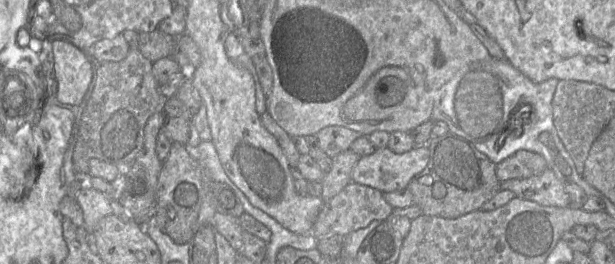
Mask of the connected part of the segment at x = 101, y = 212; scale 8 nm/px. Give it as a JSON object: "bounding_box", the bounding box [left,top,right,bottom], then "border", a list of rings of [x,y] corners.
{"bounding_box":[75,187,113,235],"border":[[[92,187],[81,188],[75,197],[83,213],[85,228],[93,235],[100,220],[113,213],[110,199]]]}

